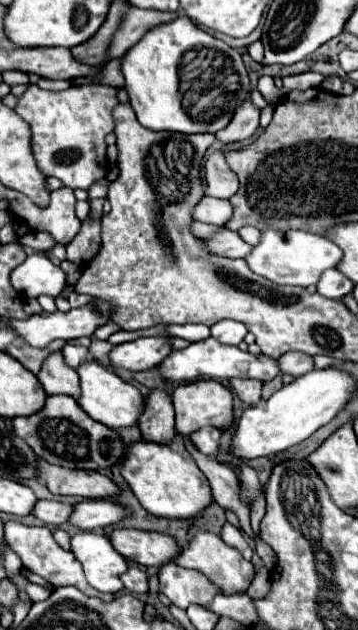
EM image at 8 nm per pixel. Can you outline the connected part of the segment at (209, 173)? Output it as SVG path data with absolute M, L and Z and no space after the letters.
M213 151L205 163L205 195L217 199L229 199L239 189L237 175L225 163L221 151Z

